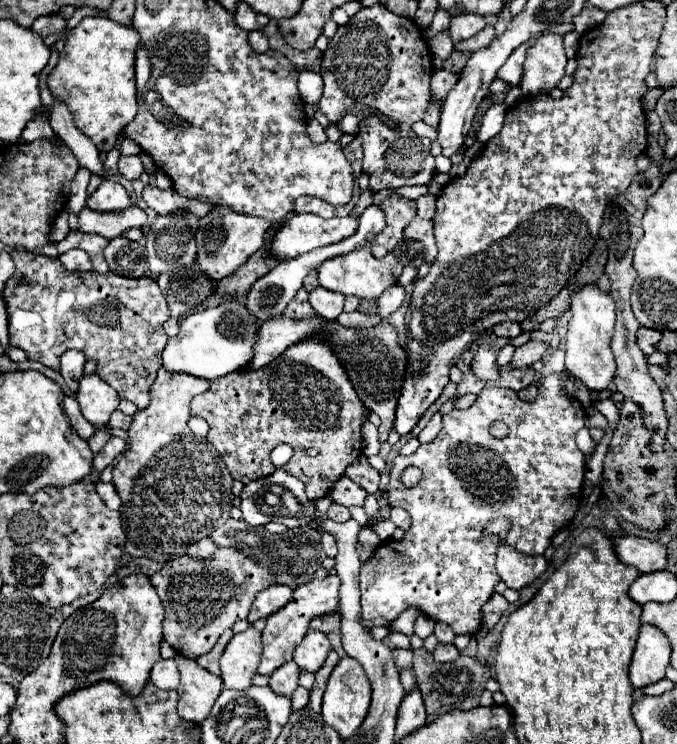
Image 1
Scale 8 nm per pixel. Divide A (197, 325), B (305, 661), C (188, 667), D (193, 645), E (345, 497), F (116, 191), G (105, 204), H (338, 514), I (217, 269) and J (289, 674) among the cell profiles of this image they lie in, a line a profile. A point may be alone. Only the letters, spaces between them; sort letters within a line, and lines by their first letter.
A
B
C
D
E
F G
H
I
J

